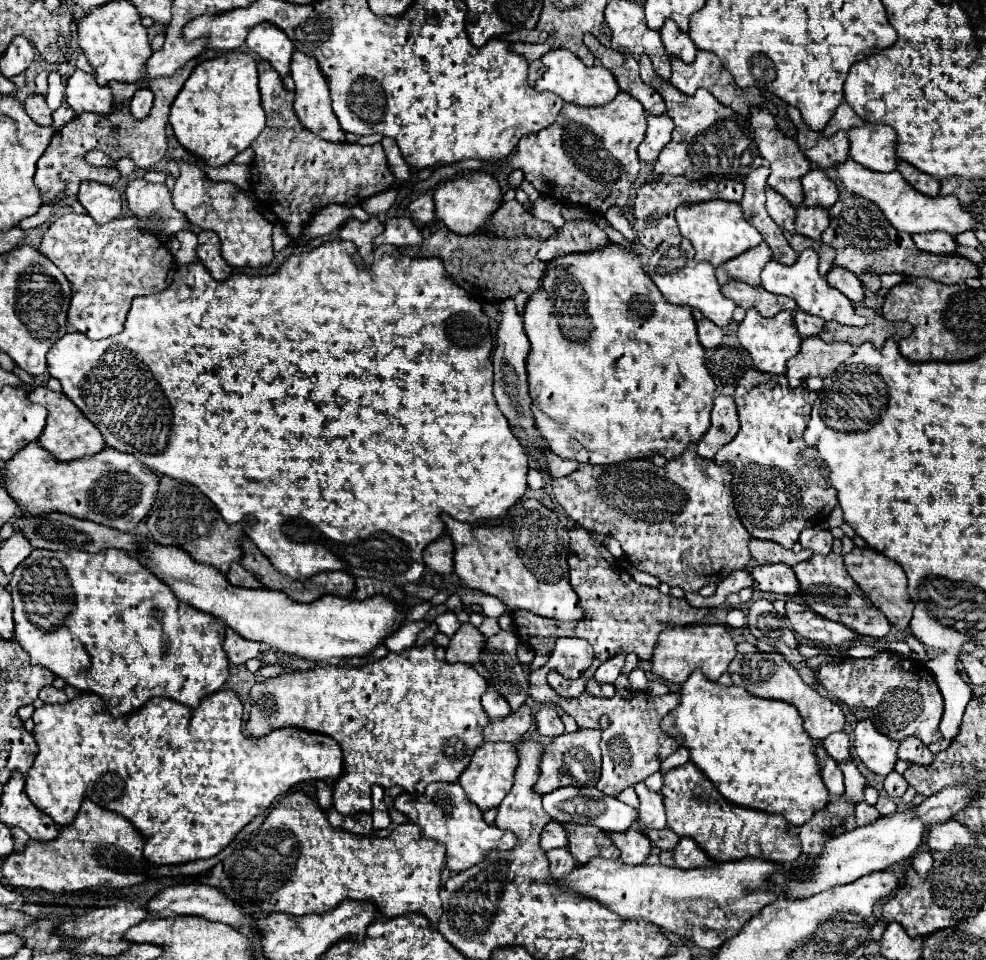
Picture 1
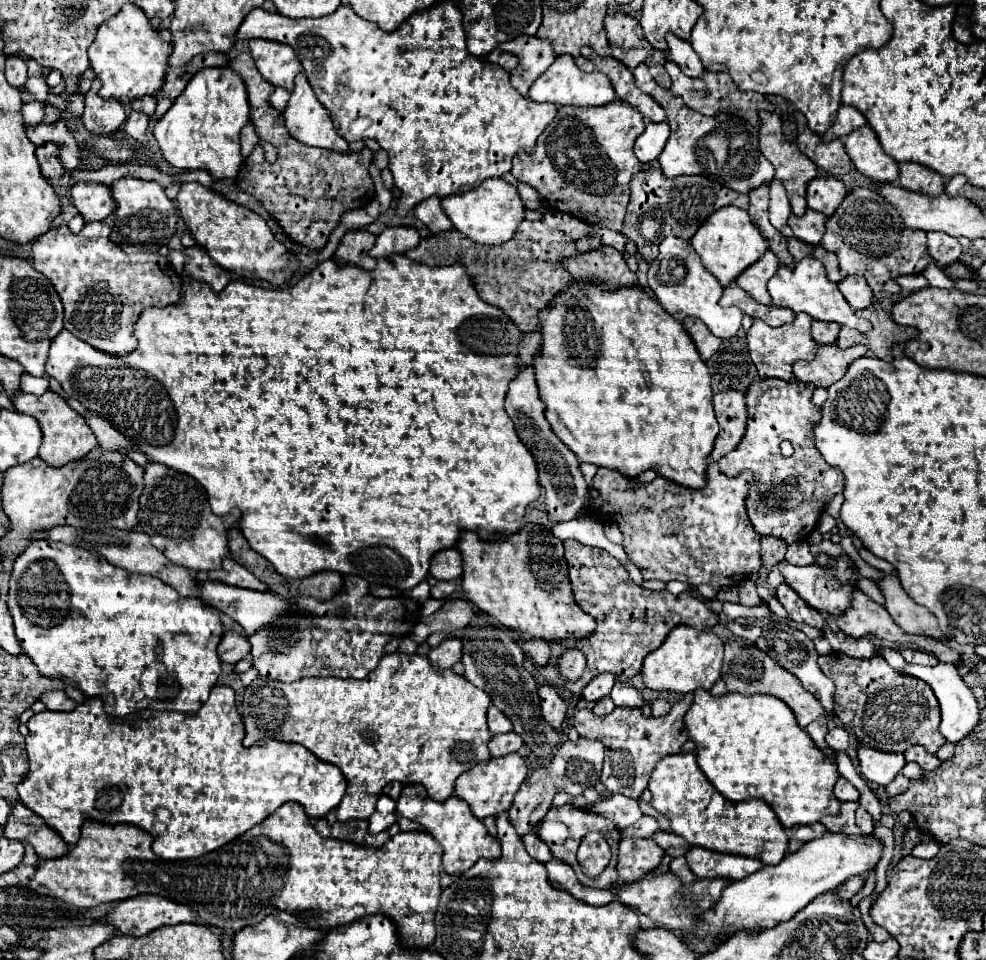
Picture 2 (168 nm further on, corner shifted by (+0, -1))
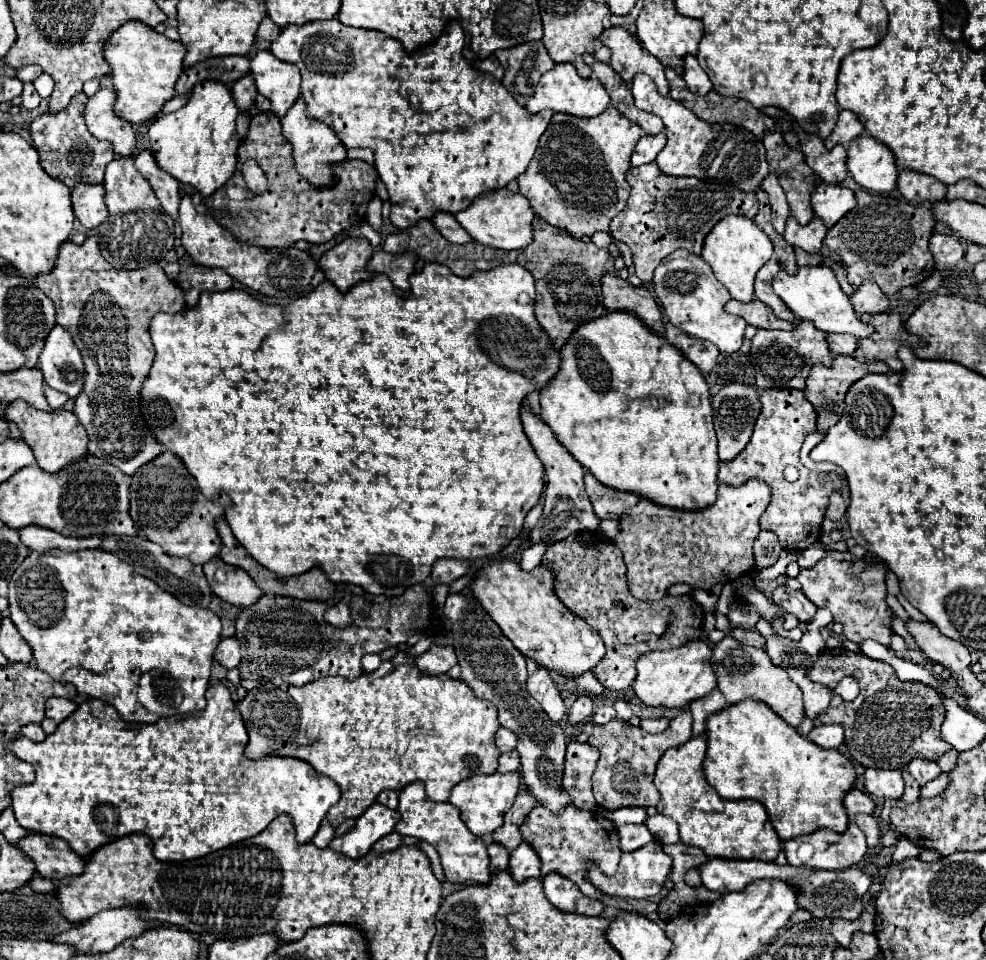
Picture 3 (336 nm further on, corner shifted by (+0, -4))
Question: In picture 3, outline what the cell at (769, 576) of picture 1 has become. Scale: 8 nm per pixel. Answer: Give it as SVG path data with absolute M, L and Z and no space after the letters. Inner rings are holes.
M829 551L829 555L823 557L815 567L803 569L797 579L801 583L801 591L809 597L809 601L815 603L817 607L829 609L833 613L833 621L843 625L845 639L853 643L875 639L881 645L889 647L893 635L891 629L893 611L885 603L887 597L885 575L887 575L887 565L883 561L867 565L865 559L859 559L849 551L845 553Z

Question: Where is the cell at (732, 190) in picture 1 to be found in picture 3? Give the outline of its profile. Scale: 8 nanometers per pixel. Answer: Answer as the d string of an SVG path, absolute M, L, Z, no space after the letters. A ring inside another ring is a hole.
M657 163L631 167L625 181L631 187L631 195L625 209L611 223L611 235L631 249L635 275L643 283L653 281L655 267L675 249L687 249L701 255L703 239L723 217L733 213L753 219L757 215L759 201L755 191L717 187L693 177L669 177L659 171Z

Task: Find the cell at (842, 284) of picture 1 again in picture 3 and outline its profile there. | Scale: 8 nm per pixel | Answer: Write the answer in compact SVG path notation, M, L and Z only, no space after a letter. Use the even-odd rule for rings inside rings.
M865 281L853 295L851 295L851 305L855 313L883 313L889 307L887 295L879 289L877 283Z

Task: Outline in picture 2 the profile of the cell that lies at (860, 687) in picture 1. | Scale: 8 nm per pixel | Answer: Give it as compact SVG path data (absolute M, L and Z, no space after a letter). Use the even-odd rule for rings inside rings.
M843 654L819 658L819 666L835 682L835 708L839 720L853 730L861 744L869 744L885 752L903 752L913 744L921 744L935 754L945 738L939 734L939 704L923 680L895 672L881 656L871 660L853 660Z

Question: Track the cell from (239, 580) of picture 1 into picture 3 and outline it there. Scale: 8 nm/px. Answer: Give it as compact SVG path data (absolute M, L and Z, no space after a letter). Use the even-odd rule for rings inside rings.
M219 557L211 559L209 563L205 563L203 569L205 569L205 575L207 575L207 579L209 579L209 585L211 585L213 593L215 593L217 597L221 597L223 601L231 603L231 605L249 607L249 605L253 605L255 599L259 599L261 593L263 593L245 571L223 563ZM217 569L225 571L225 581L221 581L221 583L213 579Z

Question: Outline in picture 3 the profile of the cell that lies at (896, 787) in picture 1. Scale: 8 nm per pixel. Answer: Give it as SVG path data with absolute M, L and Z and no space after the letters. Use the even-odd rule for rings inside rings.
M903 773L903 779L905 779L905 795L901 797L901 801L905 801L905 803L913 803L913 801L917 801L919 799L919 785L917 785L917 781L909 775L909 773Z

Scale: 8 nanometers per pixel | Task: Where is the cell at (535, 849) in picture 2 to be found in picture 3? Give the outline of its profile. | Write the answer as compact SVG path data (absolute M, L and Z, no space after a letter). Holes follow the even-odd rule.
M523 843L509 855L507 871L517 883L541 877L539 869L541 869L541 863L537 863L537 855L533 855L533 849L525 847Z

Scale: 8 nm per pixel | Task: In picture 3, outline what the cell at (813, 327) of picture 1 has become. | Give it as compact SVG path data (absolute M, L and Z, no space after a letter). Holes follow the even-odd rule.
M827 335L827 343L835 355L853 355L857 349L857 337L853 335Z

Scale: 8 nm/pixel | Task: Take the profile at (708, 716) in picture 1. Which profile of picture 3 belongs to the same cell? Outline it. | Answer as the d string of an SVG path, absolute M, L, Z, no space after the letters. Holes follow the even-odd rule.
M745 699L711 715L707 719L707 737L709 745L703 767L709 785L725 799L755 799L763 803L781 841L815 833L817 829L845 833L849 815L843 807L843 799L853 789L857 773L853 763L837 749L817 747L799 735L793 727L789 727L783 719L777 719L777 715L773 715L765 703L757 703L755 699Z

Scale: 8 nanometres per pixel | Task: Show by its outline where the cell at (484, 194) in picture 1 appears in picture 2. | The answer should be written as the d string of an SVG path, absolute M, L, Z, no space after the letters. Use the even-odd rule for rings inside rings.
M489 178L481 182L477 188L467 190L463 194L453 194L441 198L441 208L453 226L477 244L503 244L511 240L517 224L523 220L523 202L517 194L517 188L507 184L503 178Z

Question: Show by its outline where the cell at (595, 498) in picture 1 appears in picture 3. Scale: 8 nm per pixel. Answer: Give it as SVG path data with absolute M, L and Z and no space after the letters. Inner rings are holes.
M757 479L741 487L721 483L717 501L703 511L677 511L639 499L631 511L621 515L621 529L613 539L625 557L631 595L641 601L657 601L677 583L687 583L695 589L711 589L715 583L735 581L751 571L755 567L753 539L761 531L759 517L769 501L769 485Z

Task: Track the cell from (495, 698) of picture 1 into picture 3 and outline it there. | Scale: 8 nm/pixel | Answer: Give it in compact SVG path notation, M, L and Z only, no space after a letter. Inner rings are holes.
M499 727L495 739L497 739L497 749L499 749L501 753L513 751L515 745L517 745L517 737L513 735L513 731L509 731L509 729L505 729L505 727Z

